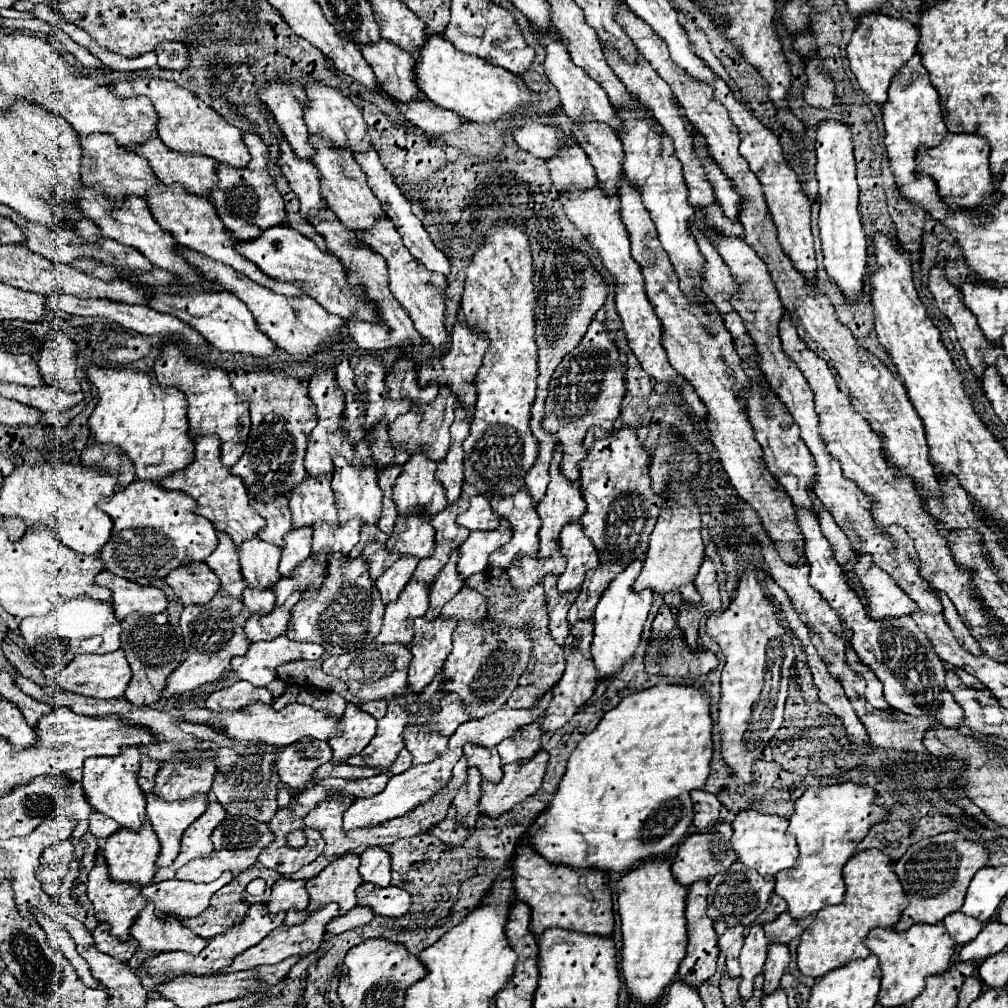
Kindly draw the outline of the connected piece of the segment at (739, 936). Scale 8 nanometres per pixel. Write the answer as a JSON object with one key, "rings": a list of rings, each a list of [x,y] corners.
{"rings":[[[715,923],[715,933],[719,937],[719,951],[727,957],[727,975],[731,979],[739,977],[739,951],[743,947],[743,927],[727,929],[725,923]]]}

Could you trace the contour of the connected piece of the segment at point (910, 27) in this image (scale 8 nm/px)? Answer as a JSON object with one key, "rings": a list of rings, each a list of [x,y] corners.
{"rings":[[[871,13],[867,17],[861,17],[847,45],[847,57],[859,87],[871,97],[873,103],[885,105],[891,79],[915,55],[917,43],[919,43],[919,29],[905,19],[891,19],[883,13]]]}

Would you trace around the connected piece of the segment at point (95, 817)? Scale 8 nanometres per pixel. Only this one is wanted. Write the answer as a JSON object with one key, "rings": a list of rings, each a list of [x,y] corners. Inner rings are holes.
{"rings":[[[91,813],[91,825],[89,825],[91,833],[97,837],[97,839],[105,839],[109,837],[113,831],[119,829],[119,823],[101,815],[101,813]]]}

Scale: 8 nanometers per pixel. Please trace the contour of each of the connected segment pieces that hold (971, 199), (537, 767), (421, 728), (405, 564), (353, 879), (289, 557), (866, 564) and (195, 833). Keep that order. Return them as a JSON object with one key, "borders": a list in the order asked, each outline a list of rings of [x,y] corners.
{"borders":[[[[947,133],[945,139],[941,141],[941,145],[931,147],[931,149],[921,147],[917,151],[917,173],[933,177],[939,187],[941,197],[945,197],[945,201],[949,205],[955,205],[961,209],[973,209],[979,203],[983,203],[997,189],[999,179],[1001,179],[1001,175],[993,175],[993,171],[989,169],[989,143],[979,135],[951,135],[951,133]]],[[[537,751],[535,757],[525,763],[509,763],[503,767],[503,779],[499,783],[483,783],[479,809],[485,817],[501,817],[517,803],[525,801],[541,787],[541,779],[545,775],[545,763],[549,755],[545,751]]],[[[417,719],[405,727],[403,739],[405,747],[413,755],[413,765],[435,761],[447,749],[447,737],[435,733],[425,725],[417,725]]],[[[401,557],[399,561],[395,561],[379,579],[377,579],[377,589],[381,593],[383,605],[389,605],[393,601],[397,601],[401,589],[409,583],[413,571],[417,567],[417,559],[415,557]]],[[[353,853],[341,855],[339,859],[331,861],[317,877],[309,879],[305,885],[311,897],[309,907],[303,913],[293,911],[293,915],[285,917],[285,923],[297,925],[331,901],[339,903],[341,913],[347,913],[351,907],[355,907],[357,905],[355,889],[363,883],[357,873],[357,867],[359,867],[359,855]]],[[[301,527],[301,529],[293,529],[285,537],[285,549],[283,549],[283,557],[279,563],[279,573],[283,577],[291,577],[293,571],[297,569],[297,565],[301,565],[309,557],[311,533],[313,533],[313,529]]],[[[869,555],[859,557],[855,573],[865,589],[867,613],[871,619],[881,621],[885,617],[901,617],[913,613],[913,599],[903,593],[885,571],[873,565]]],[[[211,799],[209,805],[207,805],[207,811],[201,817],[197,817],[189,825],[189,829],[183,833],[183,839],[181,839],[181,855],[173,861],[173,865],[169,865],[167,869],[161,869],[159,873],[155,873],[153,883],[161,883],[165,879],[173,879],[173,875],[175,875],[175,871],[179,867],[183,867],[185,863],[189,863],[195,857],[205,857],[207,853],[211,853],[213,851],[211,833],[221,823],[223,815],[227,815],[227,813],[221,807],[221,803],[217,799]]]]}

